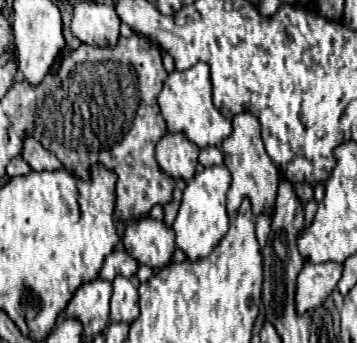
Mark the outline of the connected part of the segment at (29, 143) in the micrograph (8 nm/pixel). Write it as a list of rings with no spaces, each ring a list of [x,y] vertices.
[[[30,134],[24,136],[22,156],[30,164],[32,170],[60,170],[60,168],[64,168],[60,164],[60,160],[46,148],[42,148],[42,144],[38,140],[34,140],[34,136],[30,136]]]

